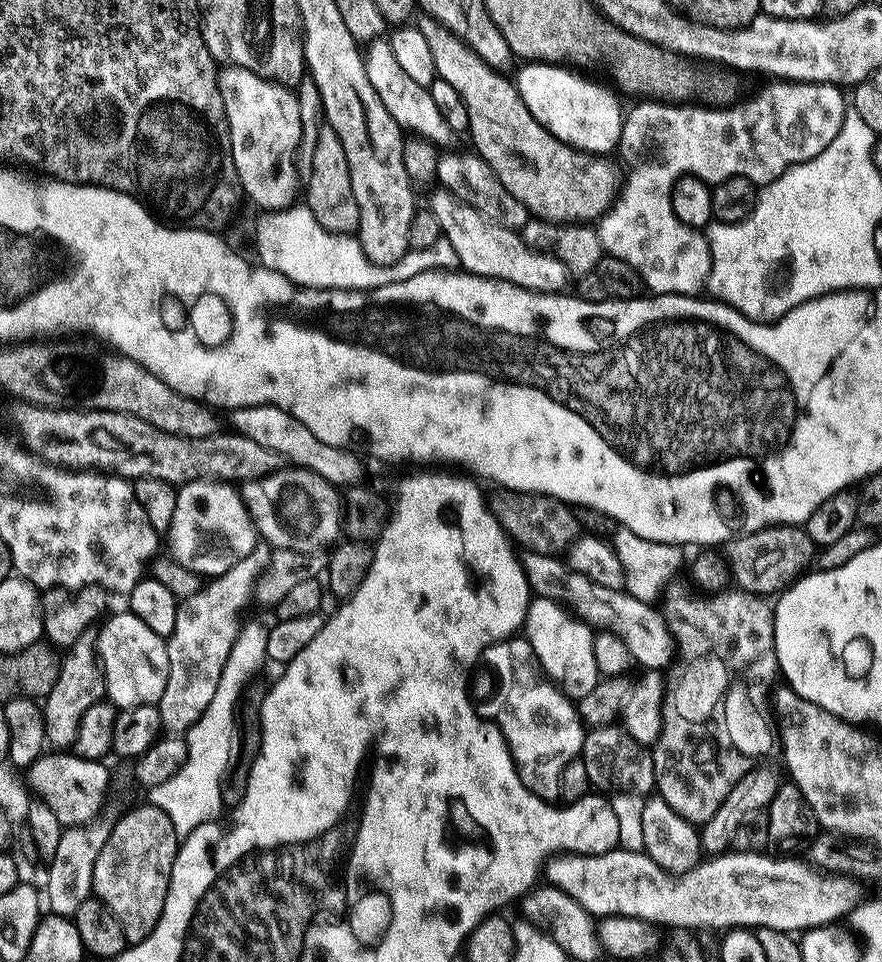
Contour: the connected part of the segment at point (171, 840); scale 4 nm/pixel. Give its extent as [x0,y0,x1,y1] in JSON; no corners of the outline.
[92,802,178,945]

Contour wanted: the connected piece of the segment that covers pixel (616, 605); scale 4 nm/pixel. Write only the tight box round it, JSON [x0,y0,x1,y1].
[522,551,674,670]

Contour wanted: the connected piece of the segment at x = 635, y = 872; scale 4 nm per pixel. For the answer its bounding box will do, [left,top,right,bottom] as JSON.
[542,846,861,934]

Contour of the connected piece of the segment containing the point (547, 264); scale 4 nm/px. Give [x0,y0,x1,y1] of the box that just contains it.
[430,191,570,293]

